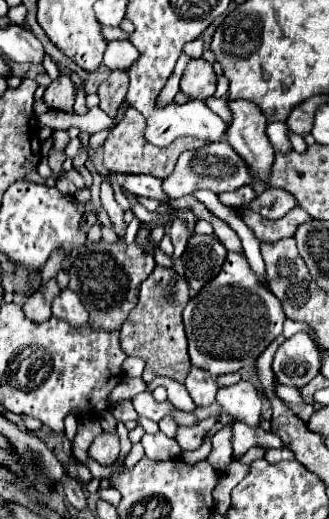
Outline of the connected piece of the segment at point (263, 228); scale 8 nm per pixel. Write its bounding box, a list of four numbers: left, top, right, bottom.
[236,207,310,243]

